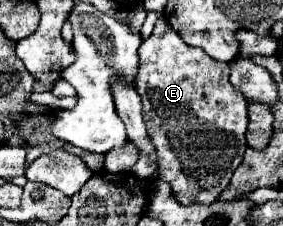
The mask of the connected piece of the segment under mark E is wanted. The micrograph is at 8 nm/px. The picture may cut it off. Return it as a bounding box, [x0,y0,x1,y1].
[135,18,247,204]

